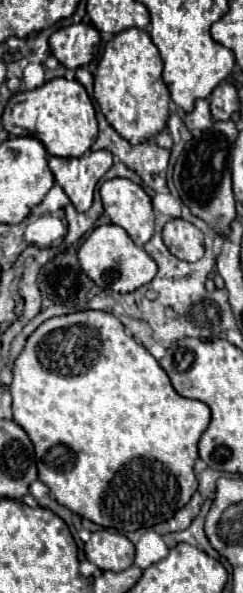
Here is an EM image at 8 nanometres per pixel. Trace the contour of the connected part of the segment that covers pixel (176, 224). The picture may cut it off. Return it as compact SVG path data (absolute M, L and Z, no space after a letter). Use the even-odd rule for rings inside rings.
M171 219L163 227L163 243L183 261L199 261L205 253L203 233L185 219Z

